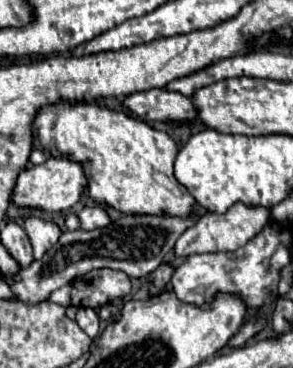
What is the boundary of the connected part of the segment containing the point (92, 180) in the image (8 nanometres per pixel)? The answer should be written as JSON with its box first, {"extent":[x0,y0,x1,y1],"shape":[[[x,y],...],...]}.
{"extent":[35,104,197,218],"shape":[[[55,104],[45,106],[39,110],[35,124],[37,140],[41,142],[47,156],[61,158],[69,156],[71,160],[83,162],[87,170],[87,192],[95,202],[103,202],[115,210],[131,212],[131,214],[153,214],[153,216],[179,216],[189,218],[191,214],[197,214],[197,202],[189,194],[189,190],[177,182],[173,176],[173,162],[177,156],[177,144],[167,132],[159,132],[145,122],[127,116],[121,110],[107,110],[99,108],[97,104]]]}

